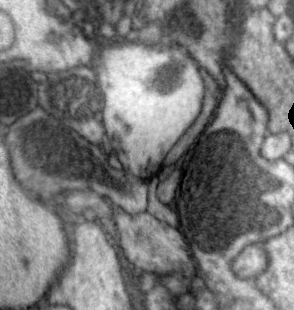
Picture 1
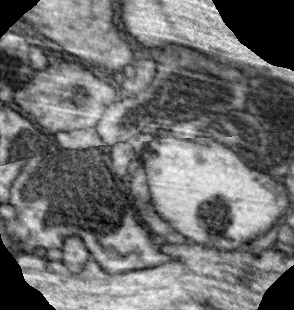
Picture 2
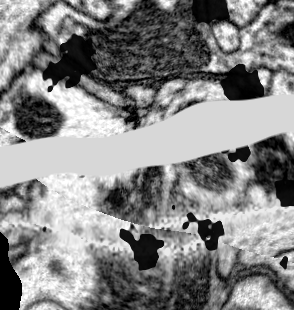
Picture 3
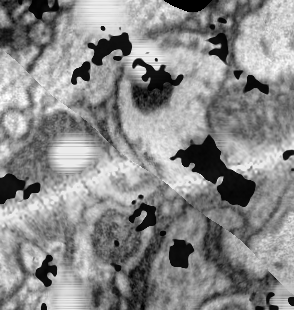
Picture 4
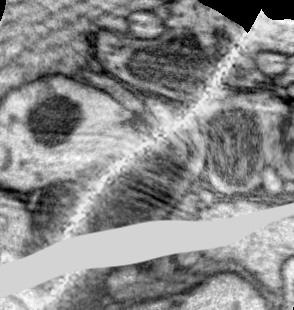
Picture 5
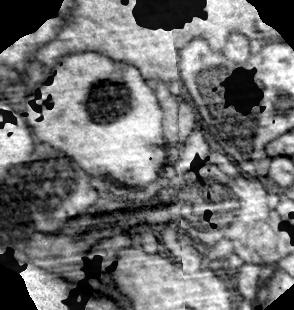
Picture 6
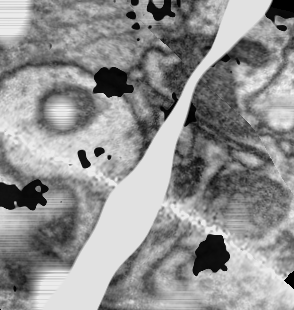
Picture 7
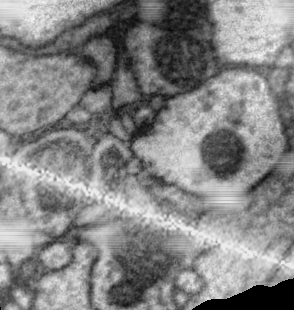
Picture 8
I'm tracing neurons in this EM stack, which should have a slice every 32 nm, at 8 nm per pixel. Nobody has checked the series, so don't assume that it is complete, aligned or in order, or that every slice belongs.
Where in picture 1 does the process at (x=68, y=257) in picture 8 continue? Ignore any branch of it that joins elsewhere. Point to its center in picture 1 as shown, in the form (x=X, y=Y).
(x=253, y=262)

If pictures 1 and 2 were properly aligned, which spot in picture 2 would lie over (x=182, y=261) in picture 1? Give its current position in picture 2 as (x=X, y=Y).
(x=32, y=103)

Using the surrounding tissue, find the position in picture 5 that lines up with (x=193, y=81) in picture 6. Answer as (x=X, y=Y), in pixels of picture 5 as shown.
(x=134, y=74)

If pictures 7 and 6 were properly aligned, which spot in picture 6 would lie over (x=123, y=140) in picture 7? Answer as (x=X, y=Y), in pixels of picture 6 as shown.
(x=143, y=149)

